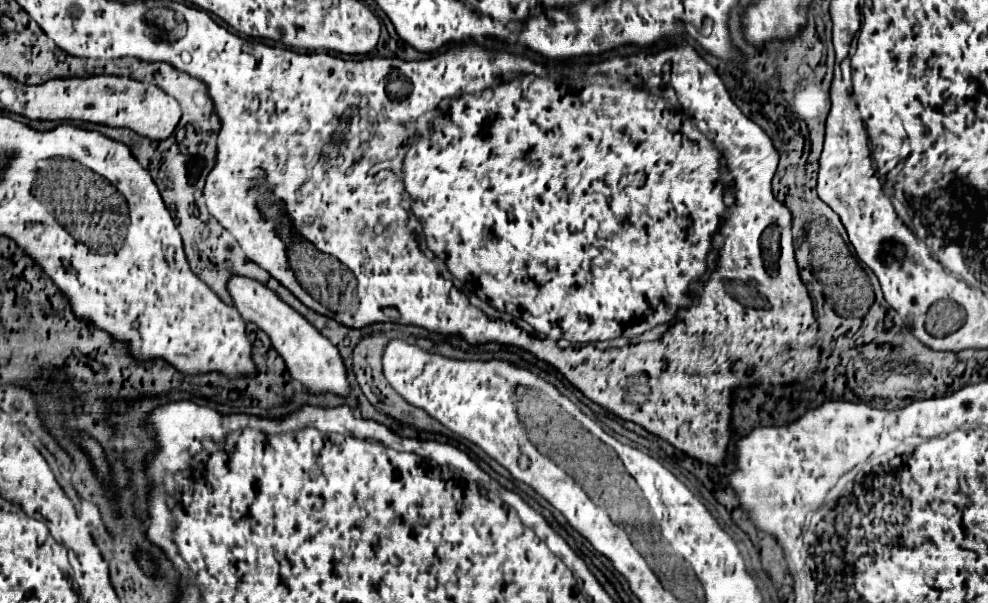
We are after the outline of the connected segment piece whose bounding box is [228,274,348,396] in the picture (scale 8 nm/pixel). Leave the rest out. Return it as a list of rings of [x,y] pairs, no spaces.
[[[240,274],[230,276],[228,292],[240,316],[246,322],[256,324],[260,330],[264,330],[270,336],[272,346],[284,358],[294,380],[304,384],[308,392],[334,392],[338,396],[348,396],[346,368],[338,348],[328,338],[324,338],[300,312],[296,312],[290,304],[280,300],[266,284],[248,276],[240,276]]]

